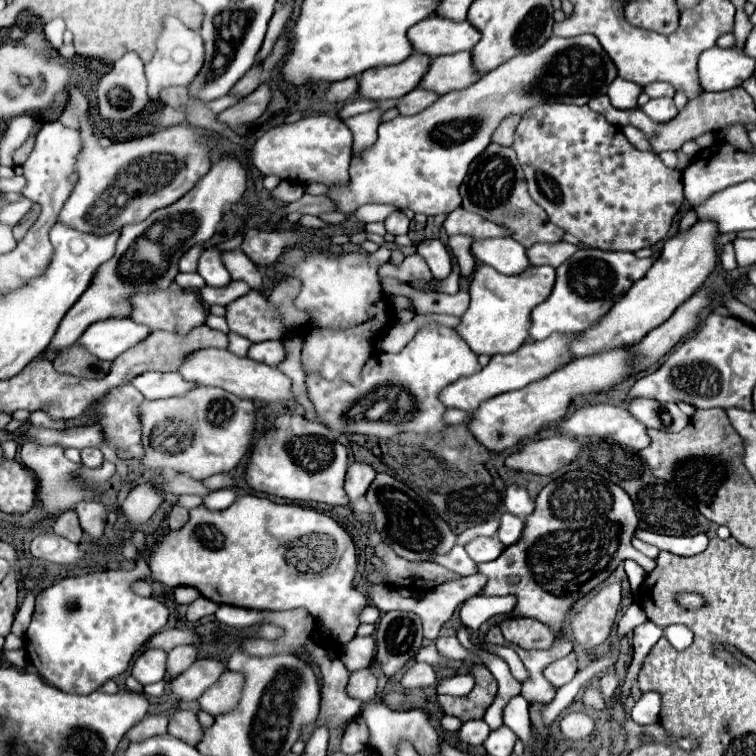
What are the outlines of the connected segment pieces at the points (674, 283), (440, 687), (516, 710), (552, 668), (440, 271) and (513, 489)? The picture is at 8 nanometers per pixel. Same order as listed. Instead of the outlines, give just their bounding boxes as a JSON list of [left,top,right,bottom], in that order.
[[572,220,720,358],[436,672,474,696],[504,696,536,744],[544,652,578,686],[416,240,452,280],[504,484,534,518]]

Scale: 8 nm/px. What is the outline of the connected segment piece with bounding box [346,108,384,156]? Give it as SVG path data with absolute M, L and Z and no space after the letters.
M372 110L368 114L358 114L350 120L346 120L346 126L352 130L354 134L354 154L358 156L360 152L364 152L366 148L370 148L376 142L376 130L382 122L382 110Z

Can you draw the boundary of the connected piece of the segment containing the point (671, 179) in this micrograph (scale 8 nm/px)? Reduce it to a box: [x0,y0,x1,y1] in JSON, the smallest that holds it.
[512,104,684,252]

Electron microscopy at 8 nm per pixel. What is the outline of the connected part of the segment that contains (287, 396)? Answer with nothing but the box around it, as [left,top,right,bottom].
[180,348,294,402]

